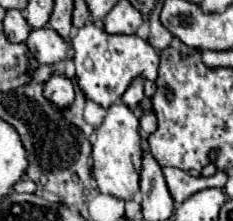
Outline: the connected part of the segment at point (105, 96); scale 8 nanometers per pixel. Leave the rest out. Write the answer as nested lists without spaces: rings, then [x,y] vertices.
[[[88,22],[78,34],[72,38],[74,46],[74,64],[76,64],[76,78],[78,86],[84,90],[86,98],[98,102],[100,106],[108,108],[118,100],[130,82],[138,76],[144,80],[156,80],[160,58],[150,42],[138,38],[136,34],[108,34],[104,32],[102,24]]]

